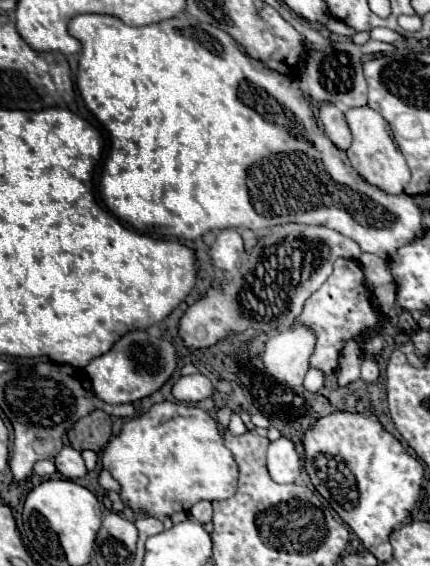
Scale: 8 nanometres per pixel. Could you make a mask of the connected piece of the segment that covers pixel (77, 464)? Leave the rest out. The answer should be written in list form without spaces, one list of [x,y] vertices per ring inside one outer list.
[[[66,445],[66,447],[58,453],[58,457],[56,457],[54,463],[56,463],[58,473],[60,473],[64,479],[74,481],[74,479],[82,479],[82,477],[86,475],[86,467],[84,467],[82,455],[80,455],[76,449],[72,449],[70,445]]]

